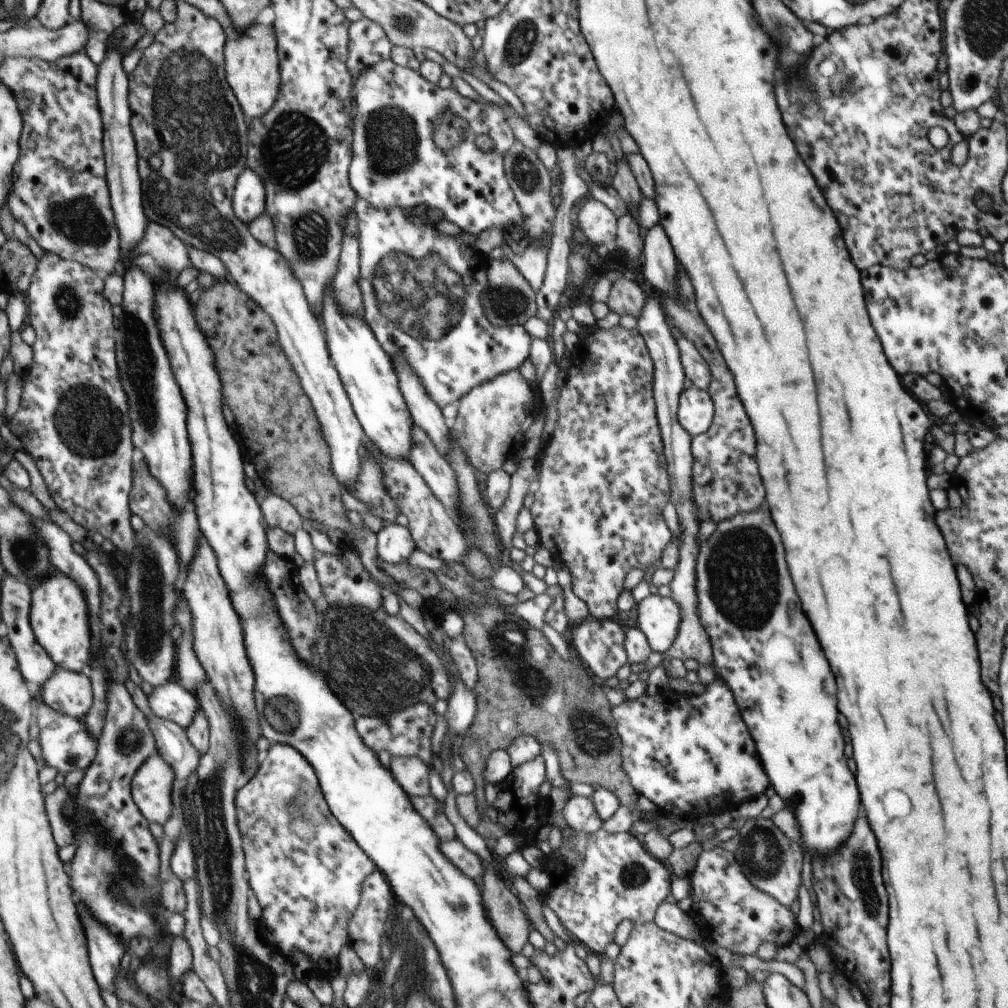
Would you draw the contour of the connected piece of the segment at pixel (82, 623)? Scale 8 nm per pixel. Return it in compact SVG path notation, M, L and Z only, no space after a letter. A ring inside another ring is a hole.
M53 570L46 578L36 582L32 599L31 623L38 639L56 666L80 673L93 657L88 622L88 603L80 585L62 571Z

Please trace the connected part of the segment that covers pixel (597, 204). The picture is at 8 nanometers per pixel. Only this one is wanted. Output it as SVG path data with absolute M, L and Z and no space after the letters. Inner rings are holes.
M591 196L582 201L584 204L580 205L577 220L588 238L588 246L596 248L605 244L613 249L617 235L617 218L604 203Z

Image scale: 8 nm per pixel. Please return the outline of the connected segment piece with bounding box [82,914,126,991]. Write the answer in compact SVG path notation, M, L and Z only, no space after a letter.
M84 914L84 928L88 938L90 964L100 988L113 991L115 978L119 972L122 956L126 953L125 944L114 934L108 934L105 926L94 922L90 914Z

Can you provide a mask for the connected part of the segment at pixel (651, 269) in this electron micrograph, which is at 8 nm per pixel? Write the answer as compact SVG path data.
M658 222L645 232L643 238L643 282L649 288L658 288L666 295L675 293L675 276L678 274L676 256L665 230Z

